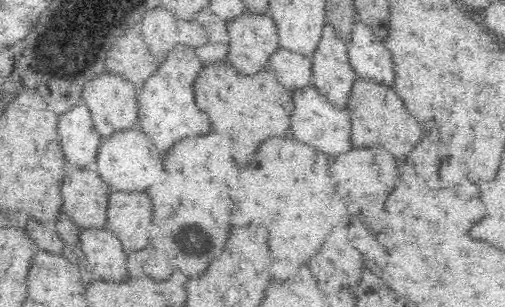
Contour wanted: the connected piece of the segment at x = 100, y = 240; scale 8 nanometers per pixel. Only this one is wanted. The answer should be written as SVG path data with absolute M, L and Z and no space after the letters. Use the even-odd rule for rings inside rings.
M104 226L81 228L78 244L88 260L90 273L104 280L126 280L127 250L111 230Z

